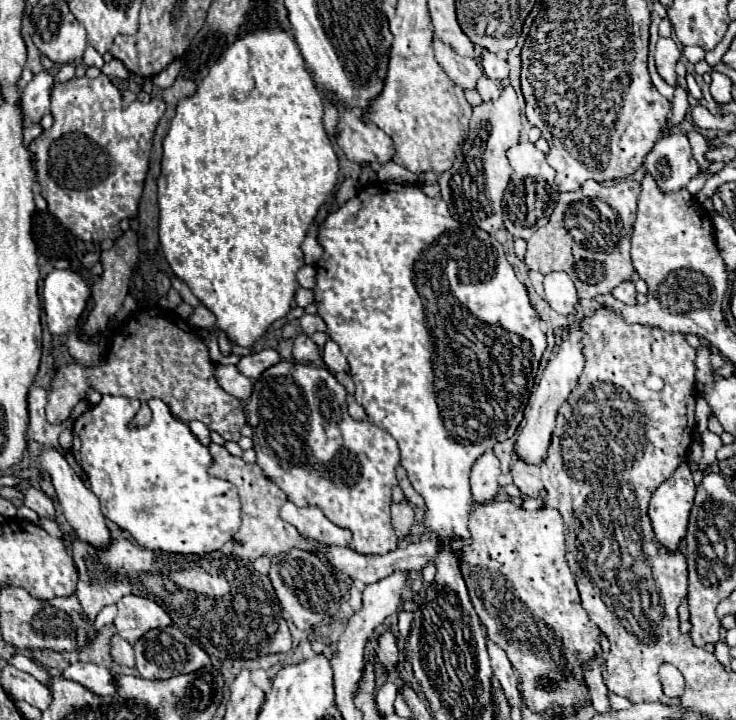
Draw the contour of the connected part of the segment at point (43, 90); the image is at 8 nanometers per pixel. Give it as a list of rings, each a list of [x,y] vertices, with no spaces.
[[[47,71],[33,75],[27,87],[21,91],[21,111],[23,111],[23,127],[33,127],[41,121],[45,113],[49,113],[49,99],[53,89],[53,77]]]

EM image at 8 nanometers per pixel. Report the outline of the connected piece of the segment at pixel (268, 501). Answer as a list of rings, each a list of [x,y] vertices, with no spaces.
[[[209,443],[209,451],[211,451],[211,457],[213,457],[213,463],[209,467],[209,473],[213,477],[221,477],[229,483],[233,483],[237,489],[239,489],[239,497],[241,497],[241,527],[239,531],[233,535],[233,555],[239,557],[239,559],[249,559],[249,561],[255,561],[257,557],[275,557],[279,555],[281,551],[291,551],[291,549],[303,549],[307,553],[313,553],[317,555],[325,565],[327,569],[331,569],[325,553],[313,549],[311,541],[305,539],[293,525],[285,523],[281,517],[279,517],[279,509],[283,507],[283,503],[287,501],[287,495],[279,489],[279,485],[275,481],[271,481],[263,469],[257,465],[257,463],[245,463],[241,457],[233,457],[223,445],[217,445],[217,443]]]

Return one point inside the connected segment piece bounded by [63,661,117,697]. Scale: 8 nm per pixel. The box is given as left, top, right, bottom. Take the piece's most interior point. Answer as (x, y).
(99, 679)

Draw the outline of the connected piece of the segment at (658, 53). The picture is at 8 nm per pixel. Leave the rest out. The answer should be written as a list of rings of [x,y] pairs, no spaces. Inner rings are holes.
[[[659,37],[657,41],[657,49],[655,49],[655,63],[657,63],[657,73],[663,77],[665,83],[675,85],[677,83],[677,73],[675,73],[675,65],[681,57],[681,51],[677,47],[677,43],[671,37]]]

